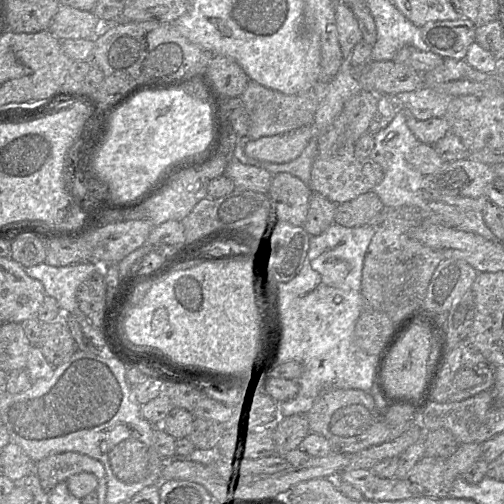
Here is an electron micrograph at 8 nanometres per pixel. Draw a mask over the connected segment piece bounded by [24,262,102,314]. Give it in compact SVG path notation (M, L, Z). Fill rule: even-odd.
M44 262L25 267L24 270L27 275L43 284L46 295L57 300L64 314L80 312L77 301L78 286L101 268L97 262L80 262L60 267Z

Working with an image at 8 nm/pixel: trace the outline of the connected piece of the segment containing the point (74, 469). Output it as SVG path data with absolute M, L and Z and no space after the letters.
M77 452L50 455L34 464L34 472L46 492L81 472L92 473L98 479L106 476L105 468L99 460Z

